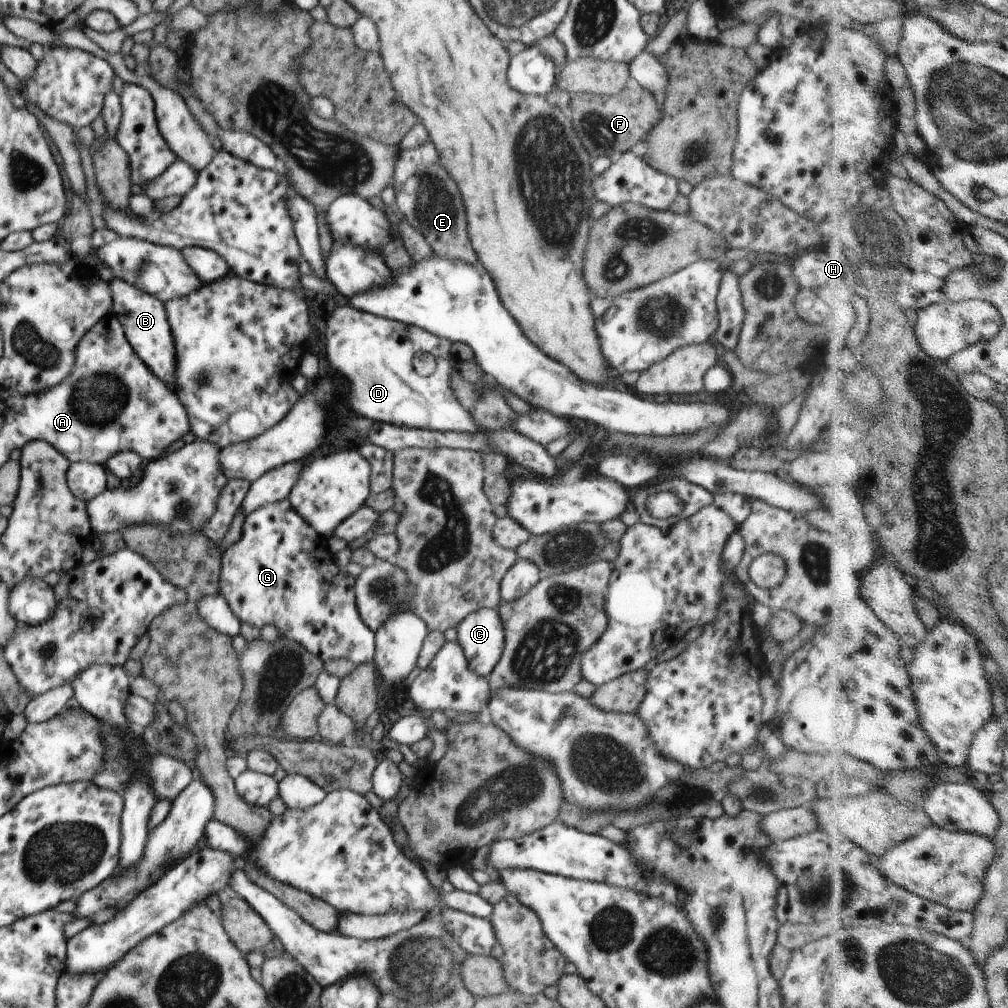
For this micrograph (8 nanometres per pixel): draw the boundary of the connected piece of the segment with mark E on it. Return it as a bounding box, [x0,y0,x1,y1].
[393,142,478,264]

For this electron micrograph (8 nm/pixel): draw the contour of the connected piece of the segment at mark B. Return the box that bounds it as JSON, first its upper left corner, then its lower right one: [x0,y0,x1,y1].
[109,277,178,389]

